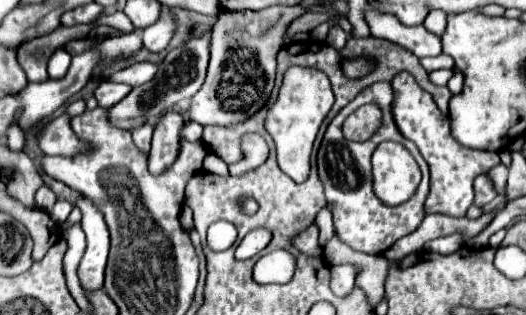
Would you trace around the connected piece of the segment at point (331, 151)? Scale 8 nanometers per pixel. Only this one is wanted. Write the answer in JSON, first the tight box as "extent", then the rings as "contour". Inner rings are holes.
{"extent":[316,82,428,254],"contour":[[[378,82],[378,84],[372,84],[370,88],[362,90],[348,106],[344,106],[338,116],[330,122],[326,134],[324,134],[324,140],[320,144],[320,150],[318,150],[318,158],[316,158],[316,166],[318,166],[318,176],[322,180],[322,186],[324,186],[324,196],[326,196],[326,206],[330,208],[332,216],[334,216],[334,228],[336,228],[336,236],[348,244],[352,250],[360,250],[364,254],[384,254],[396,240],[400,240],[402,236],[410,234],[412,230],[416,230],[420,226],[420,222],[424,220],[424,214],[422,214],[422,204],[424,204],[424,198],[428,194],[428,166],[424,162],[424,158],[420,156],[418,148],[414,142],[406,140],[394,120],[392,120],[392,112],[390,112],[390,102],[392,102],[392,96],[390,96],[390,82]],[[364,104],[376,104],[380,106],[382,110],[382,124],[378,128],[378,132],[366,140],[366,142],[348,142],[344,136],[342,136],[342,122],[360,106]],[[384,140],[392,140],[392,142],[400,142],[402,146],[406,146],[406,150],[414,156],[414,160],[418,162],[420,166],[420,172],[422,172],[422,182],[416,190],[416,194],[406,202],[406,204],[400,204],[400,206],[384,206],[372,192],[372,176],[368,172],[368,164],[370,164],[370,156],[372,152],[376,150],[376,146]]]}

